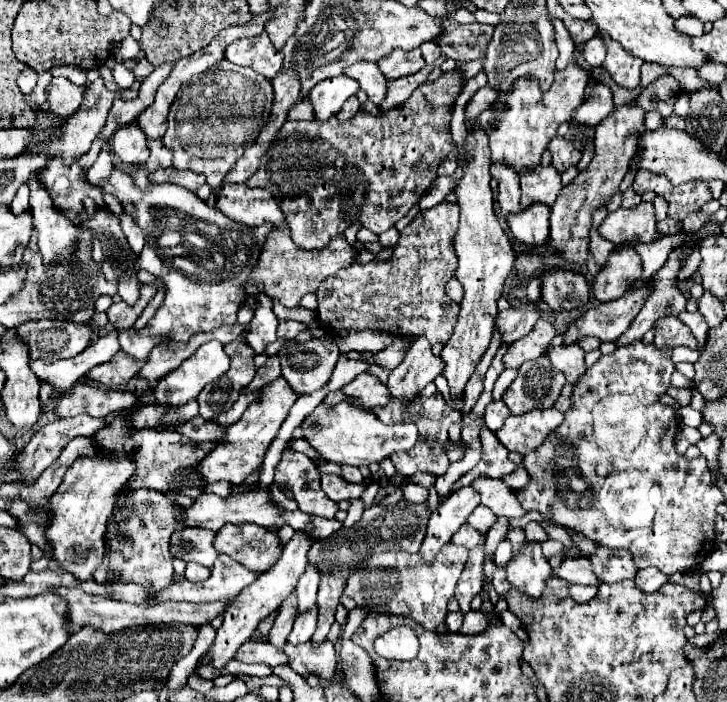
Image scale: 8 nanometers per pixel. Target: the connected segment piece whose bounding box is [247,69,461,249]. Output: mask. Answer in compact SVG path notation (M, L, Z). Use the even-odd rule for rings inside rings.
M455 69L455 71L443 73L443 75L441 75L437 81L433 81L433 83L431 83L431 81L425 81L423 85L419 85L419 87L413 91L411 99L409 99L407 103L403 103L401 109L395 107L395 109L391 109L391 111L387 111L387 113L381 113L379 117L373 117L373 115L369 115L369 113L365 113L365 111L359 111L359 113L357 113L351 121L347 121L347 123L337 121L337 117L329 117L327 121L319 121L319 123L317 123L317 121L285 121L285 125L279 129L279 133L275 135L273 143L271 143L269 149L265 151L257 173L253 173L253 175L249 177L247 185L249 185L249 187L263 187L263 189L267 189L267 191L273 193L275 201L281 205L281 211L283 211L285 221L287 221L287 225L289 225L289 229L291 229L293 241L295 241L299 247L303 247L303 249L319 249L319 247L325 247L325 243L327 243L331 237L343 233L343 231L345 231L351 223L355 223L355 221L361 223L361 225L365 225L367 229L371 229L373 233L379 235L379 233L383 233L383 231L387 231L389 227L395 225L397 215L399 215L399 219L405 217L405 213L407 213L415 203L421 201L421 197L431 189L433 181L437 179L437 161L431 157L431 155L435 155L435 153L431 153L431 151L425 147L425 145L429 145L429 143L423 143L423 141L429 141L431 133L437 133L437 125L443 125L443 127L449 125L451 115L453 115L453 105L455 105L459 93L461 93L461 77L459 77L459 71Z

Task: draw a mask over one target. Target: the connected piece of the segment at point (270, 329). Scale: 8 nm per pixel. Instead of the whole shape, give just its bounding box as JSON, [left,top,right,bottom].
[247,295,279,355]

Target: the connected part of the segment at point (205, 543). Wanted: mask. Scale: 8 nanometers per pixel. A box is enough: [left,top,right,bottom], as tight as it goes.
[171,527,219,567]

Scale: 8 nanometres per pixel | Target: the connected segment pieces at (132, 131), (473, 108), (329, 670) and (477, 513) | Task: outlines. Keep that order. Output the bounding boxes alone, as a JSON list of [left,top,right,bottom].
[[111,123,149,165],[465,85,499,119],[283,641,337,681],[467,505,497,533]]

